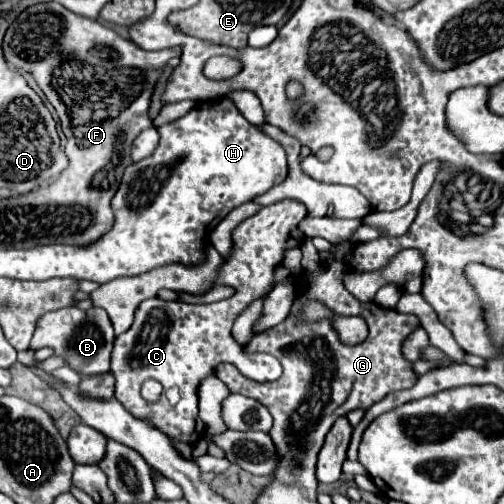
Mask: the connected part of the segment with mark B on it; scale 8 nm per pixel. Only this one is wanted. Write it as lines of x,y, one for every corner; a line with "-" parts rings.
65,307
65,309
49,311
37,321
37,327
31,339
31,349
37,351
41,347
51,347
55,349
57,355
63,355
75,371
79,371
83,377
91,377
91,375
103,375
109,371
113,339
115,339
115,333
103,309
93,307
89,311
83,311
79,307

